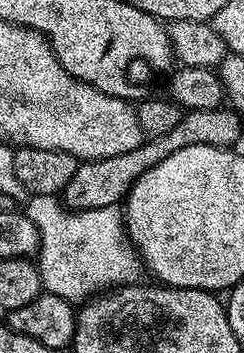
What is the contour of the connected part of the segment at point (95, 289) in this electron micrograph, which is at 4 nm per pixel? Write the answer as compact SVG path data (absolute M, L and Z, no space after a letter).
M31 195L29 199L24 213L39 231L36 263L45 291L71 302L85 302L103 290L139 283L144 265L124 239L117 207L75 212L63 210L52 196Z

